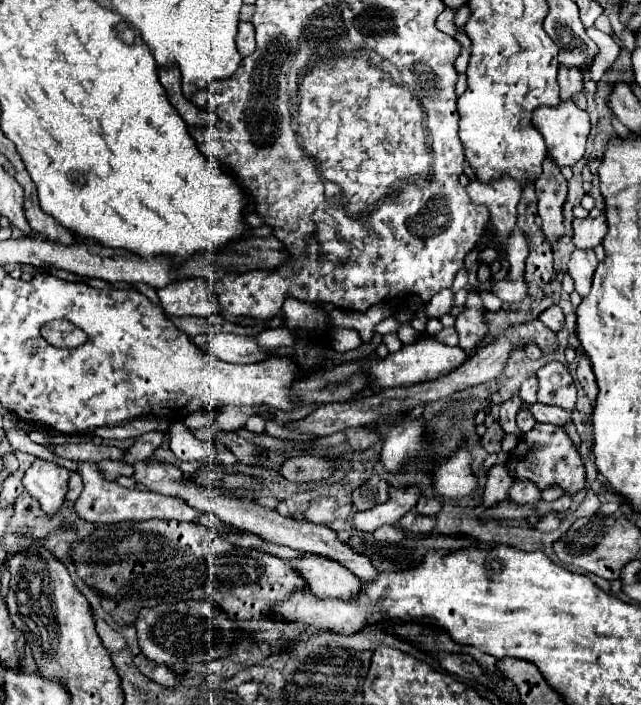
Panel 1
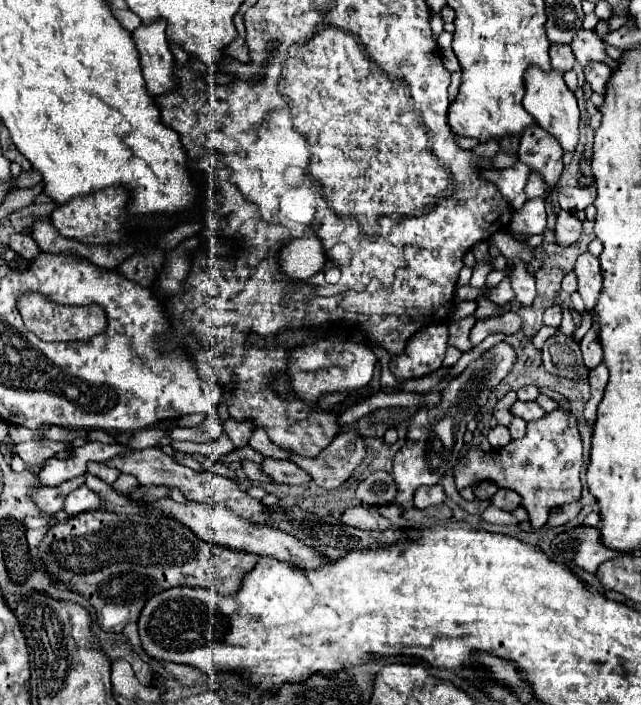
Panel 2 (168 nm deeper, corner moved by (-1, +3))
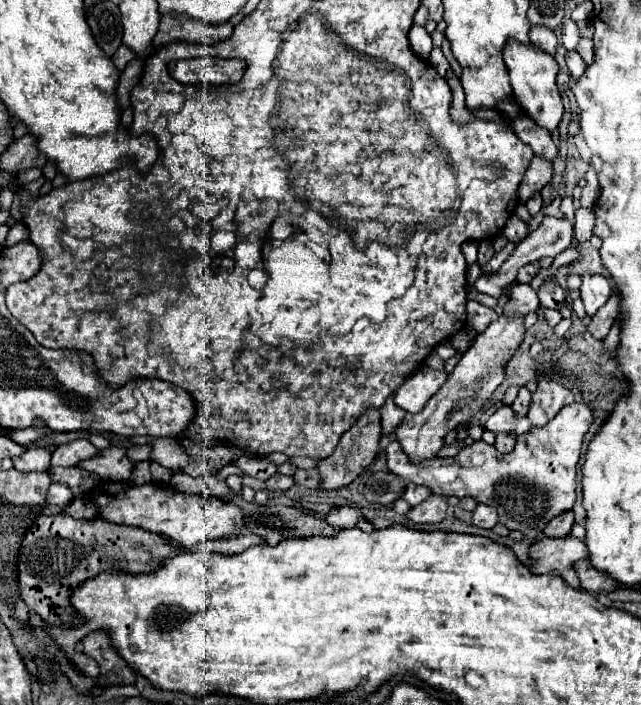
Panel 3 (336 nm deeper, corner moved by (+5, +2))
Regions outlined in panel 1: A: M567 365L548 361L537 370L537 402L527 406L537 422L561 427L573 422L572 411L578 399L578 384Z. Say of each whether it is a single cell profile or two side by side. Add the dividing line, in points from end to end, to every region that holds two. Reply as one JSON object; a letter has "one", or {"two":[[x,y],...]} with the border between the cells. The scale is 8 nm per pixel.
{"A":{"two":[[537,401],[558,405],[571,411]]}}

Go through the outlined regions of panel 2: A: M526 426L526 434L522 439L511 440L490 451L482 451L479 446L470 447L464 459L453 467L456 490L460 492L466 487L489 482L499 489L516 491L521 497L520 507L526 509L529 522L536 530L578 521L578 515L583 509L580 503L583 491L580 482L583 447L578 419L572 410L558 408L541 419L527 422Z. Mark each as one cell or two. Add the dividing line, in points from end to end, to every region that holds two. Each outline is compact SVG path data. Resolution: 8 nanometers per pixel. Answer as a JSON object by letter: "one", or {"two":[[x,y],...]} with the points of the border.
{"A":{"two":[[579,500],[573,500],[555,507],[548,515],[547,525]]}}

